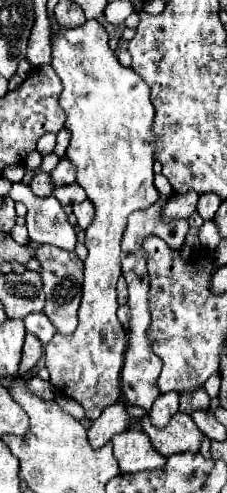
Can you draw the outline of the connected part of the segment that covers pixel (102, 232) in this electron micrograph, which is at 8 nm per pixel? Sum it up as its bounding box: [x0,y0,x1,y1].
[46,22,160,420]

